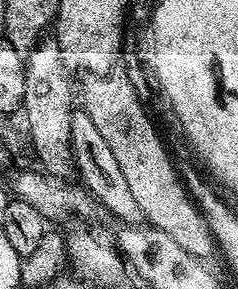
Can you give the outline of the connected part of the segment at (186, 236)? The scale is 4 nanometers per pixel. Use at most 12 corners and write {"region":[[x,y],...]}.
{"region":[[127,76],[86,77],[81,108],[150,227],[217,252]]}

